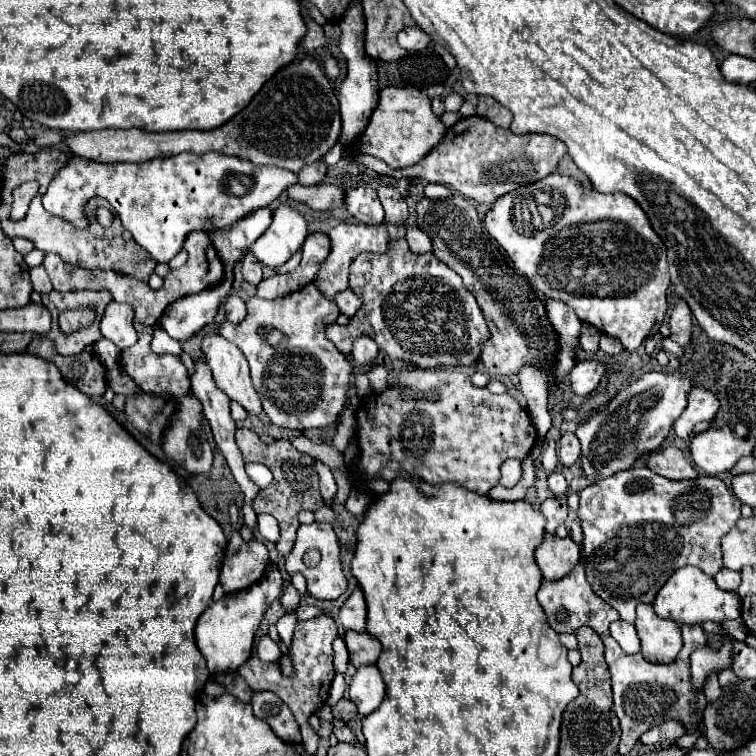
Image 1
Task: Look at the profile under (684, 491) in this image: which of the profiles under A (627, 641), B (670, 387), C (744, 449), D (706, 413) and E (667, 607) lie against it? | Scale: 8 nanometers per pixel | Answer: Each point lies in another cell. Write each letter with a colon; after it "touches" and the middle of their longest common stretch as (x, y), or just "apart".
A: touches (626, 621)
B: touches (616, 473)
C: touches (709, 475)
D: apart
E: touches (679, 569)

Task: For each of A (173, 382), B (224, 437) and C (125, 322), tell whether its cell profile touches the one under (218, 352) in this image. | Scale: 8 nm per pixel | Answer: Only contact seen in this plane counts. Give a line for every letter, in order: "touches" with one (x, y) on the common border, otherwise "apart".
A: apart
B: touches (215, 383)
C: apart

